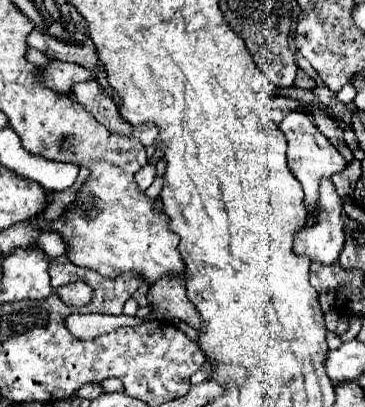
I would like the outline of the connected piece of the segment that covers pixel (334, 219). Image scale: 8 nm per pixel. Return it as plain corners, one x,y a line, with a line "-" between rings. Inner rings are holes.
331,181
321,183
317,223
311,229
299,231
295,239
295,253
321,265
333,265
339,261
339,253
345,247
343,225
343,199
337,195

